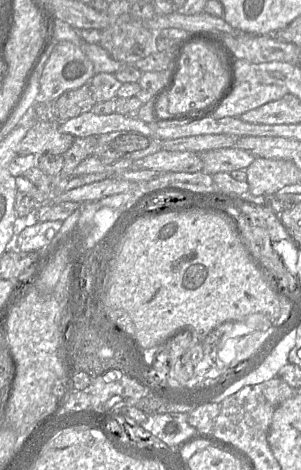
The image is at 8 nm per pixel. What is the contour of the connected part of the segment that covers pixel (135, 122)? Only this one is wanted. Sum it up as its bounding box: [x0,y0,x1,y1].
[58,111,153,138]

